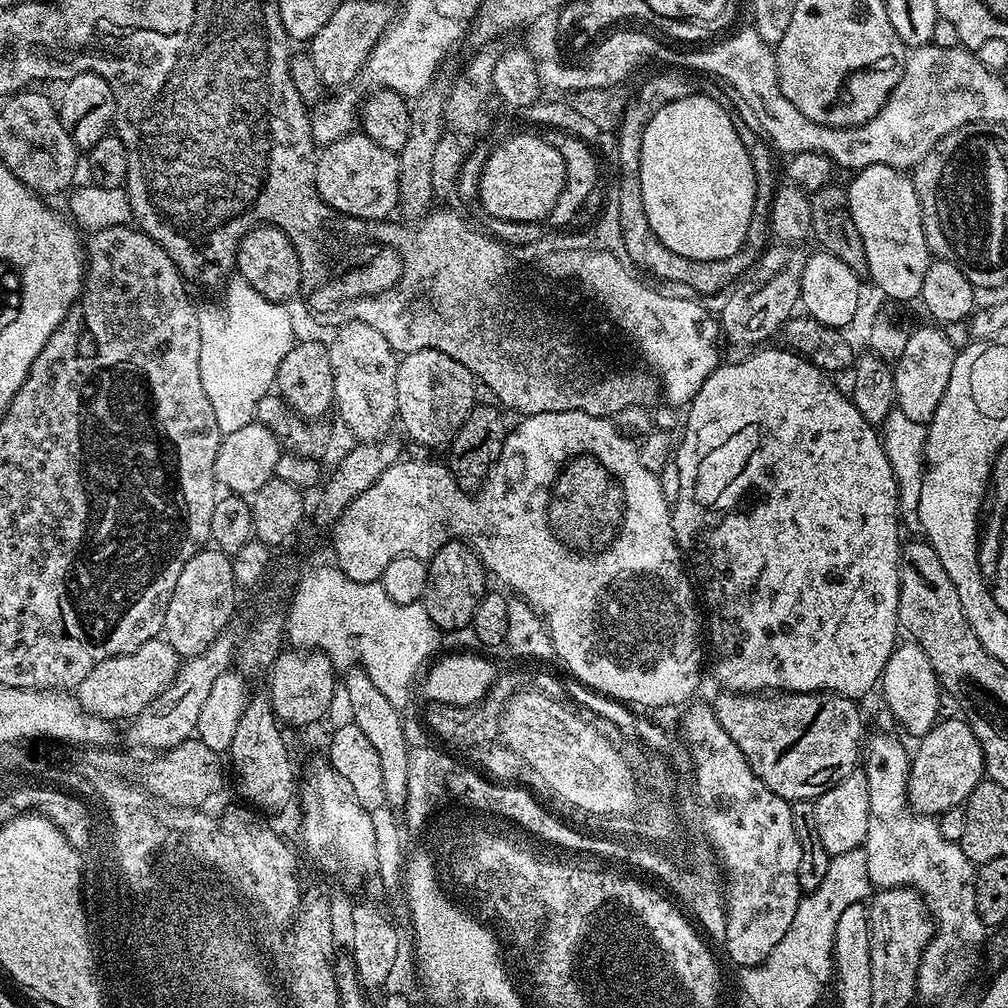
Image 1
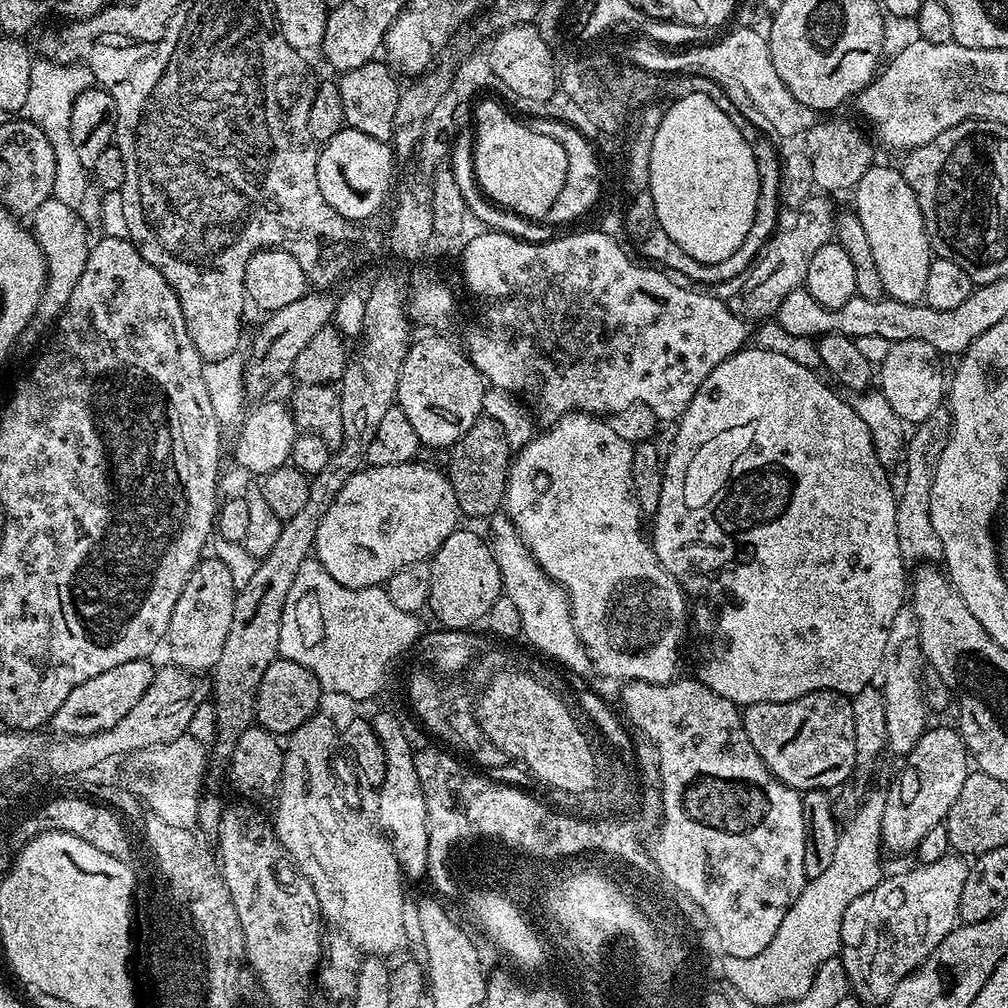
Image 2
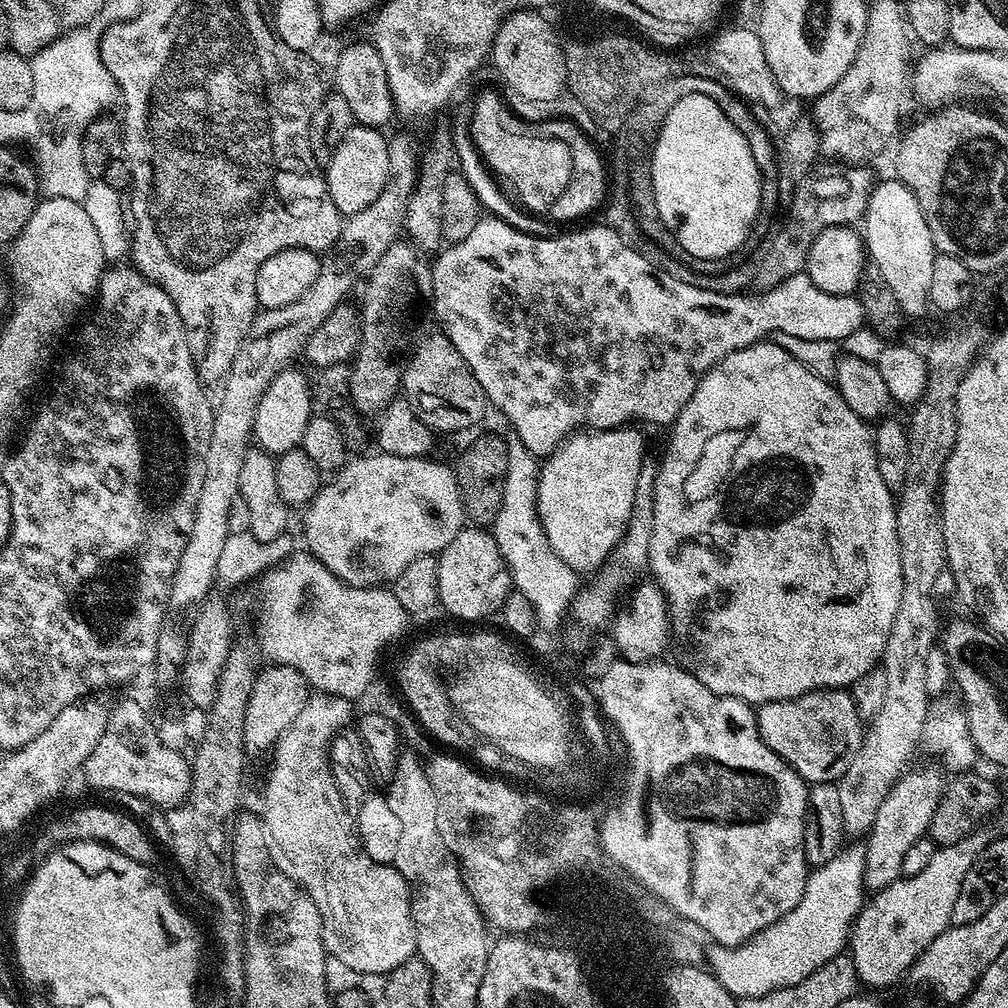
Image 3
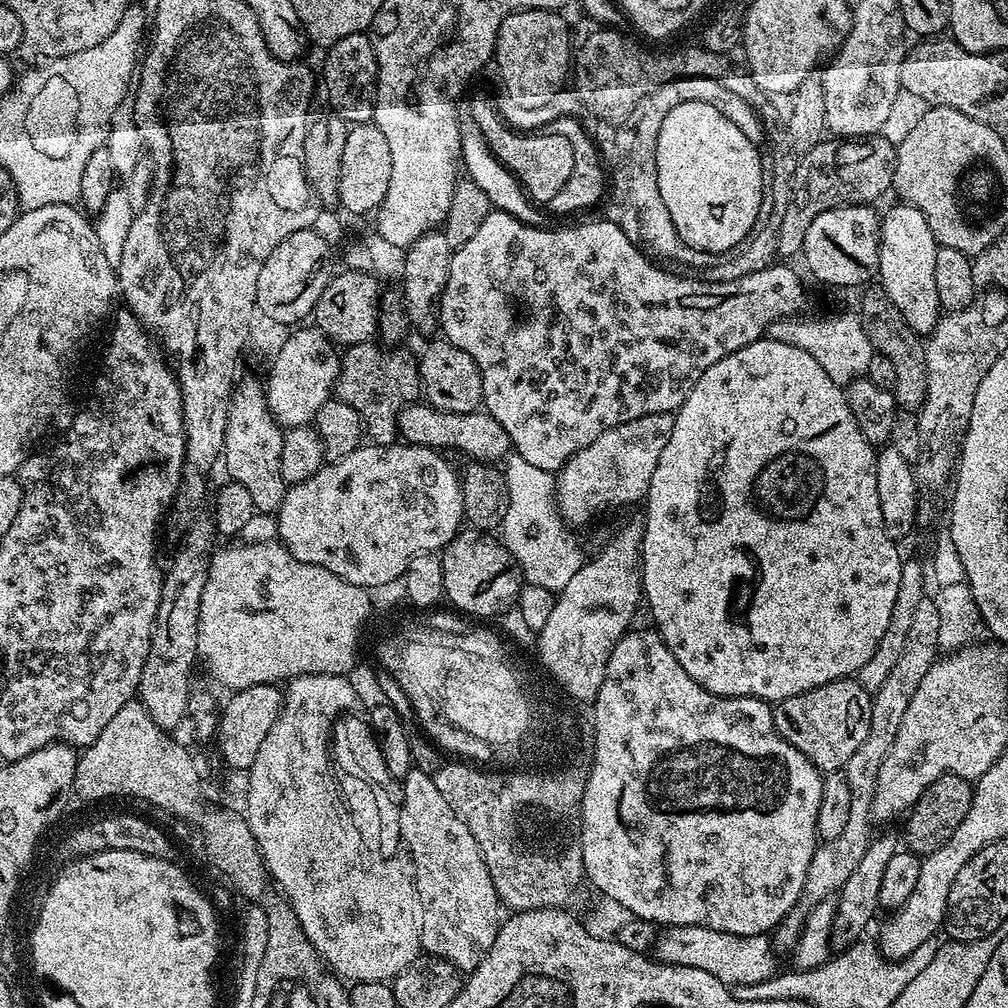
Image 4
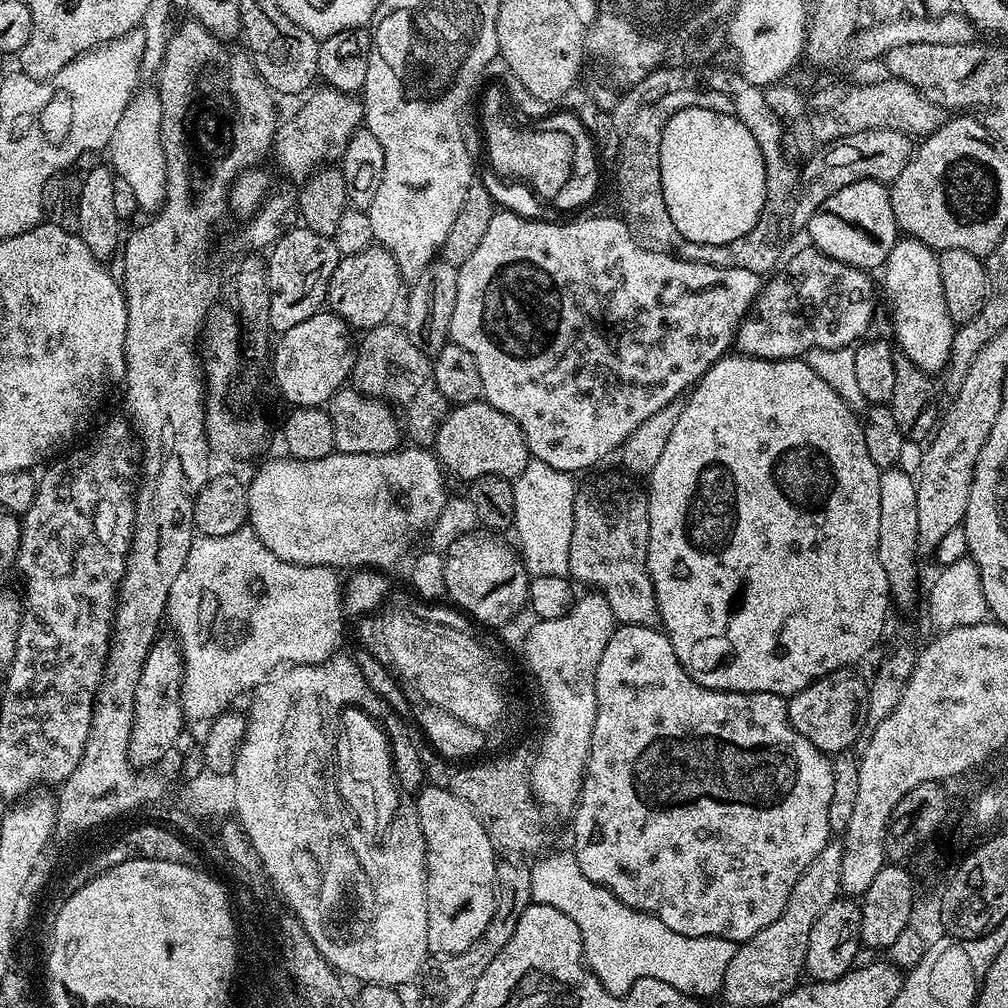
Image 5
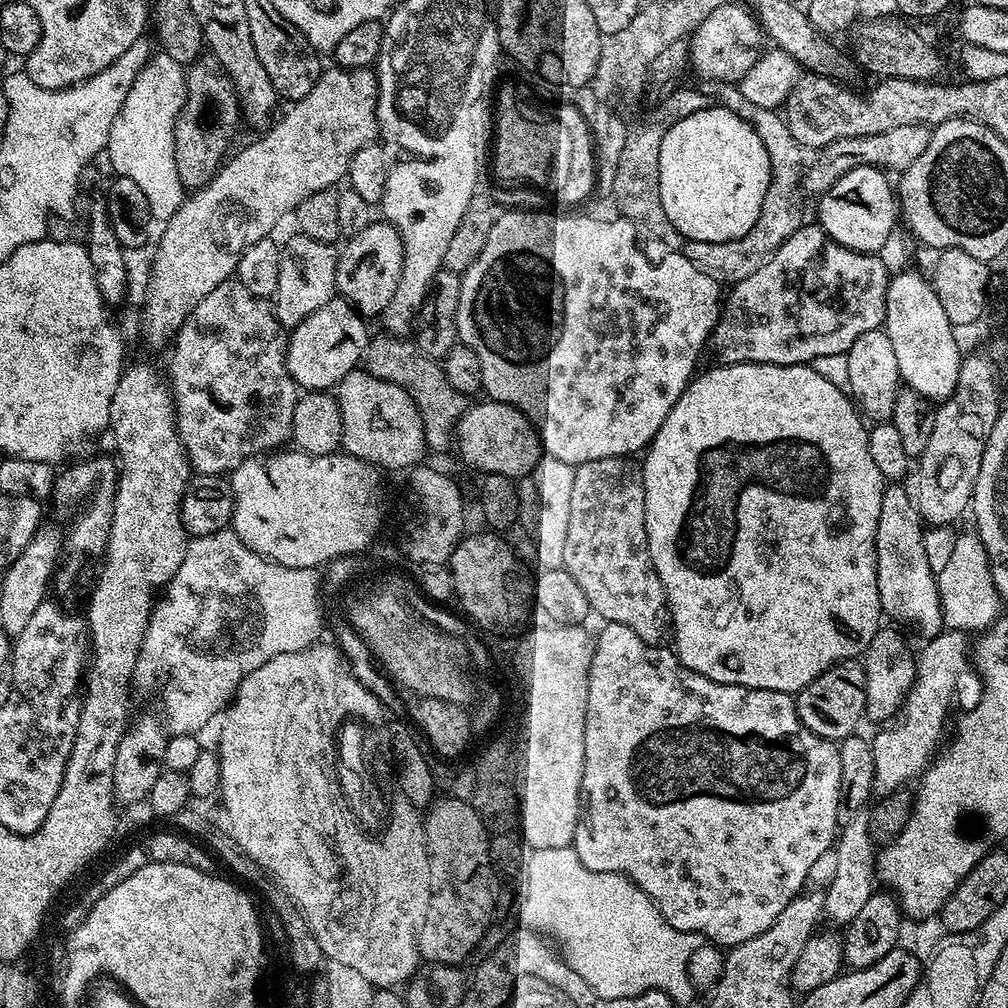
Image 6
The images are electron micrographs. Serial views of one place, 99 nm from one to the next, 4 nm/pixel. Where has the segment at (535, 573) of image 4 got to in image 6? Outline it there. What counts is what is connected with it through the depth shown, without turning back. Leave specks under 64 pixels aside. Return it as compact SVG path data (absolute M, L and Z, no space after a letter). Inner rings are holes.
M545 455L519 485L520 515L532 531L532 544L541 569L564 567L566 529L570 527L570 486L574 486L575 473L573 465Z

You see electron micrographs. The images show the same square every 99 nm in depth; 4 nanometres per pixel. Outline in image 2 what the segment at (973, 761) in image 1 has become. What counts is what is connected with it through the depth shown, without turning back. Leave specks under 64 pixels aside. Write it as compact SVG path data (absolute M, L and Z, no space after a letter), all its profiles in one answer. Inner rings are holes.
M929 727L922 734L922 738L907 756L903 757L900 773L892 780L892 785L884 792L884 805L880 819L880 842L885 849L892 852L911 853L926 838L926 833L934 830L934 826L944 823L948 817L950 806L954 806L954 798L958 798L962 790L962 782L966 782L970 771L970 755L963 738L955 727Z

